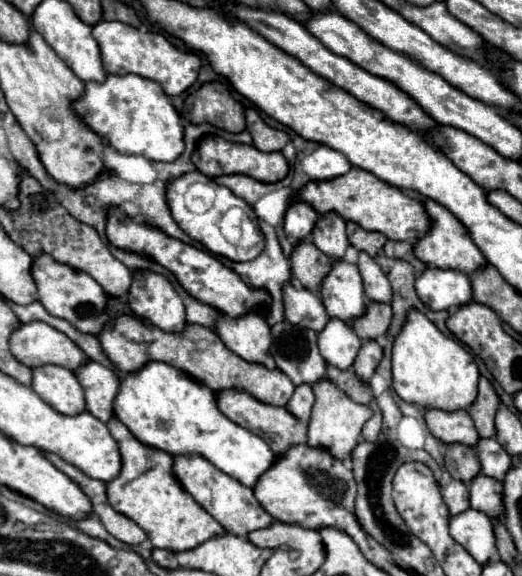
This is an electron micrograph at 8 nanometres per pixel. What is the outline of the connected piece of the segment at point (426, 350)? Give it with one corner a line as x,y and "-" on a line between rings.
409,309
391,351
393,389
407,403
437,407
445,411
469,409
477,397
479,369
473,355
457,341
445,337
421,311

